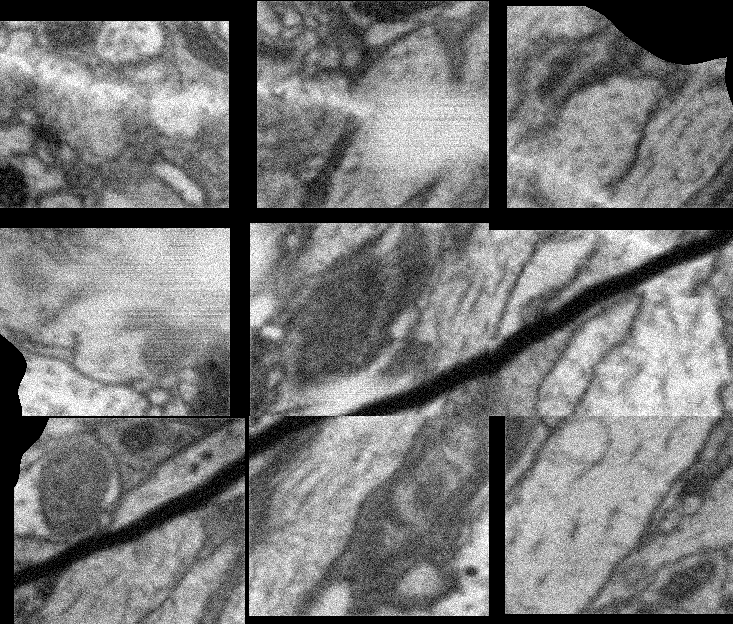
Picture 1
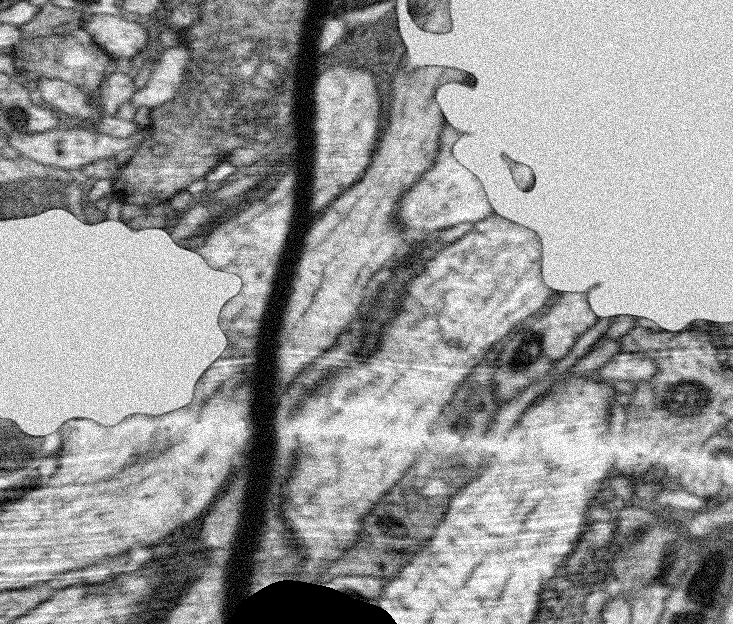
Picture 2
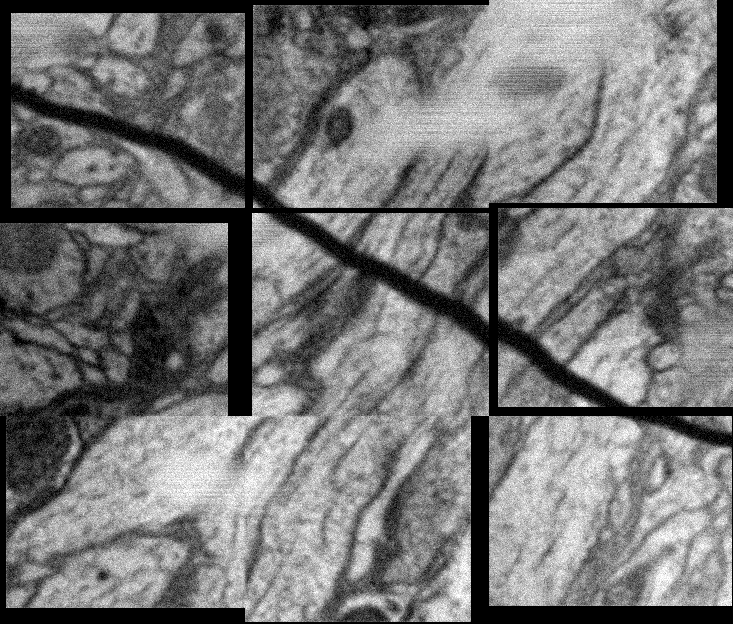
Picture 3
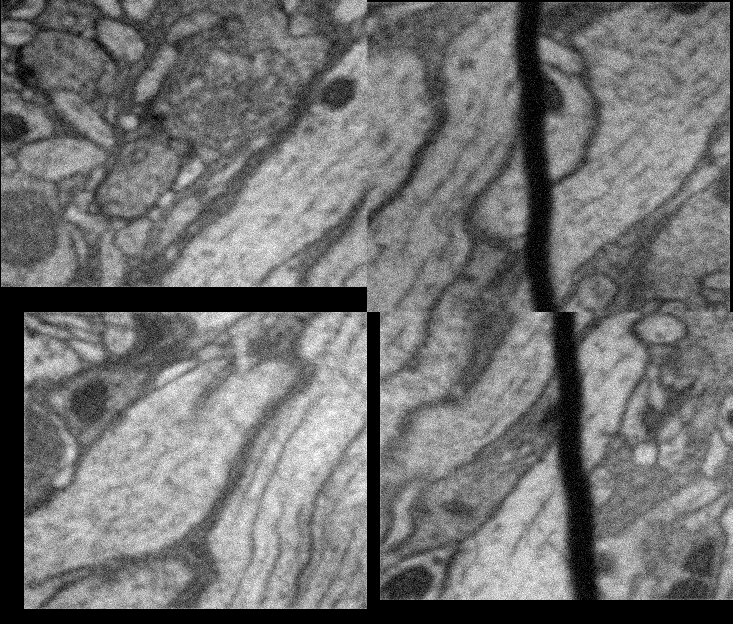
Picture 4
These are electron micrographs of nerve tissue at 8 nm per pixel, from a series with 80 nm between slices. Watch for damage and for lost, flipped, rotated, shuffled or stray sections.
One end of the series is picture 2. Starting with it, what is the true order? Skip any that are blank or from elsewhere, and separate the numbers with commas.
2, 4, 3, 1

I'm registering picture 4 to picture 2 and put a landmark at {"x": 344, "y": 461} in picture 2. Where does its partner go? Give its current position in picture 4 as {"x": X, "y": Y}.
{"x": 412, "y": 460}

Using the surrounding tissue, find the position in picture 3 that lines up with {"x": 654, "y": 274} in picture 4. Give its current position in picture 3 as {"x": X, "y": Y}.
{"x": 667, "y": 274}

